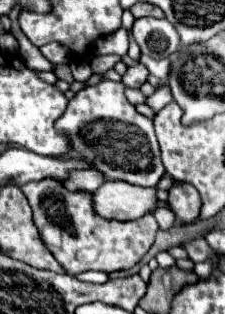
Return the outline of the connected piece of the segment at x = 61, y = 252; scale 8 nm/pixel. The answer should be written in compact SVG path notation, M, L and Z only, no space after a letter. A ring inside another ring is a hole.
M43 178L39 182L29 182L21 186L29 206L33 210L35 226L39 228L41 240L51 250L55 260L65 268L69 274L81 274L85 270L101 270L101 272L115 272L115 270L129 270L135 266L143 254L151 248L157 232L157 222L153 214L145 214L137 220L119 222L101 218L95 212L93 194L87 190L69 192L63 182L55 178Z

